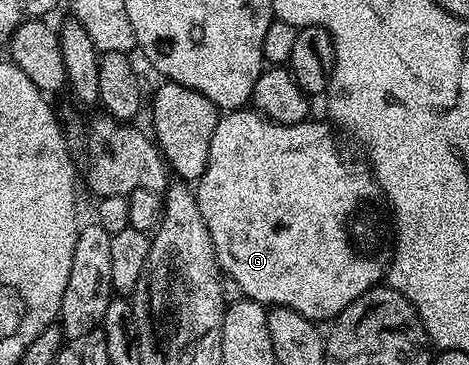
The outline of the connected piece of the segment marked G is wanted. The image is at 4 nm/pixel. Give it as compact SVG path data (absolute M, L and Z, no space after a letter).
M250 107L223 112L216 123L216 131L212 131L212 147L208 151L208 163L204 175L196 185L196 196L198 206L202 209L204 223L212 235L214 254L218 256L218 268L223 274L236 282L239 290L251 301L258 301L267 307L283 305L304 315L310 321L322 323L325 317L327 319L337 317L340 311L344 311L344 307L348 307L348 303L352 303L352 299L364 295L364 291L373 289L387 276L392 256L392 241L389 236L386 238L388 205L373 172L361 160L349 161L342 154L342 149L334 138L335 130L329 124L326 126L324 122L314 120L307 119L295 125L281 125L269 121L267 117Z

